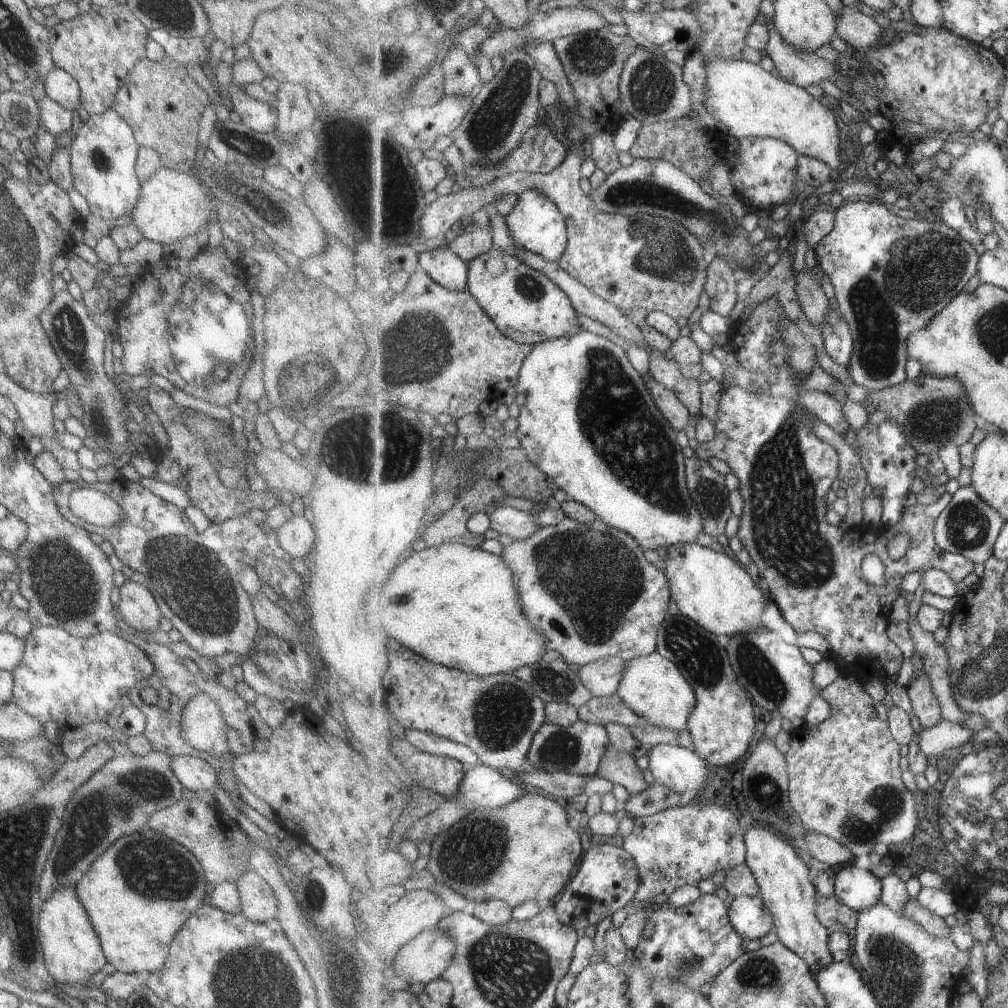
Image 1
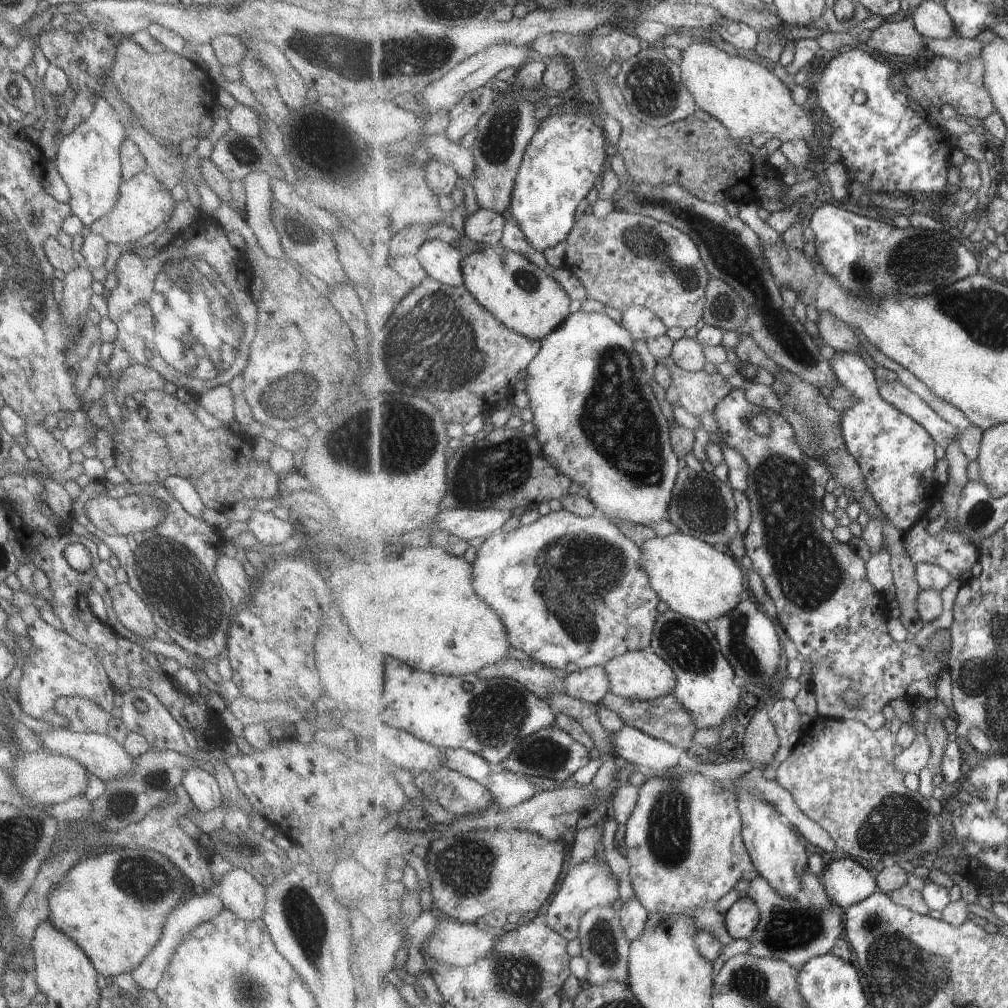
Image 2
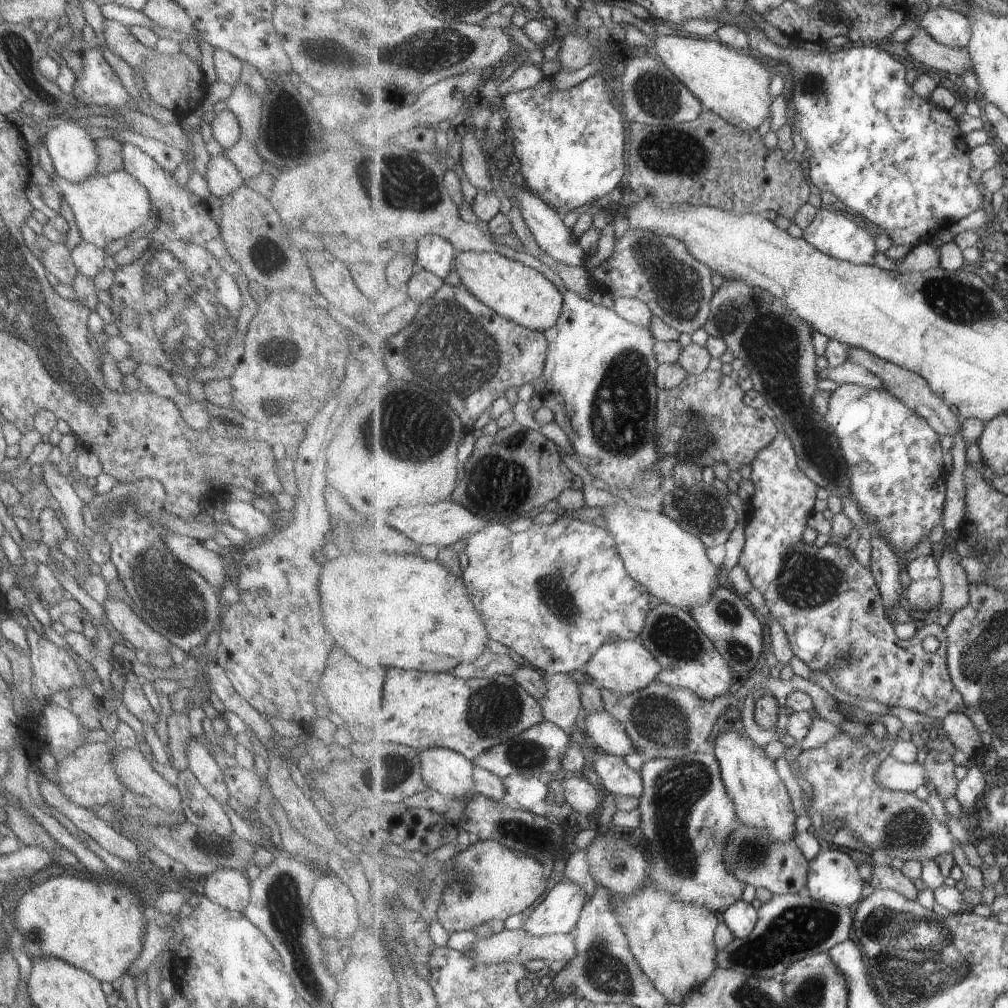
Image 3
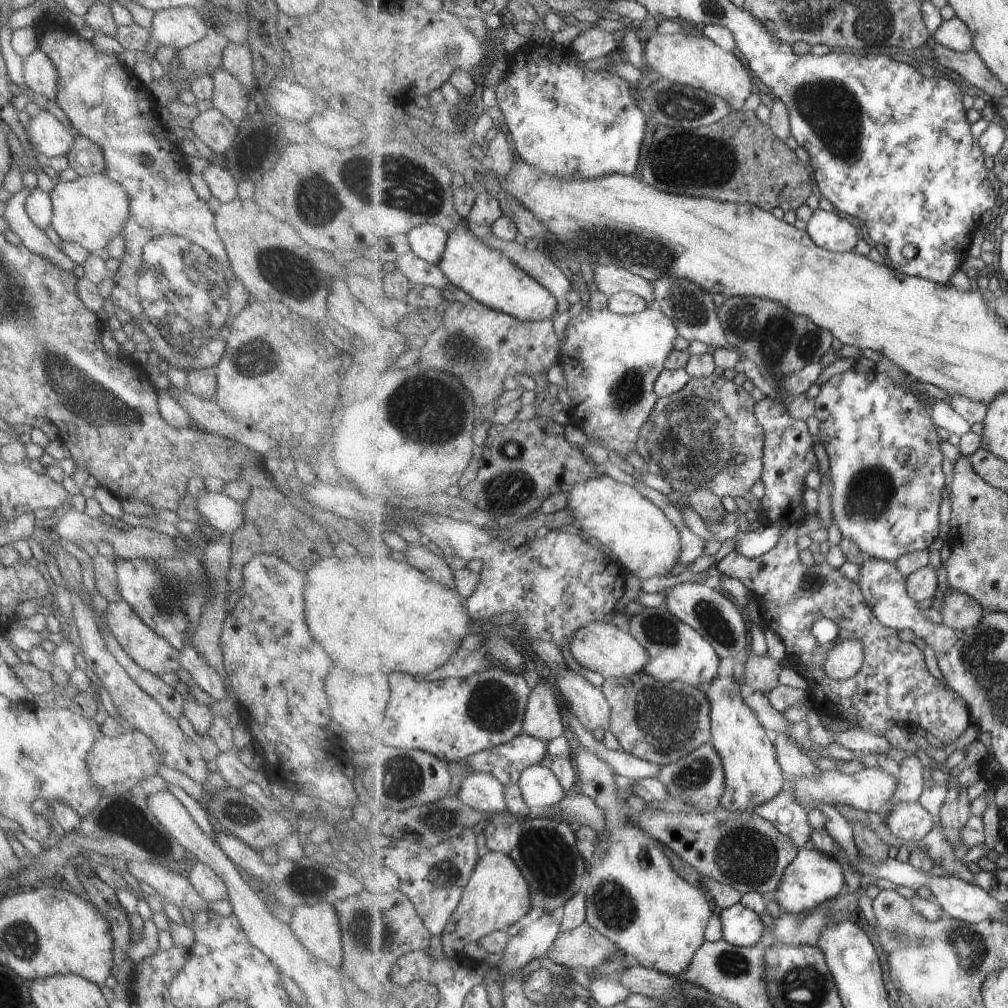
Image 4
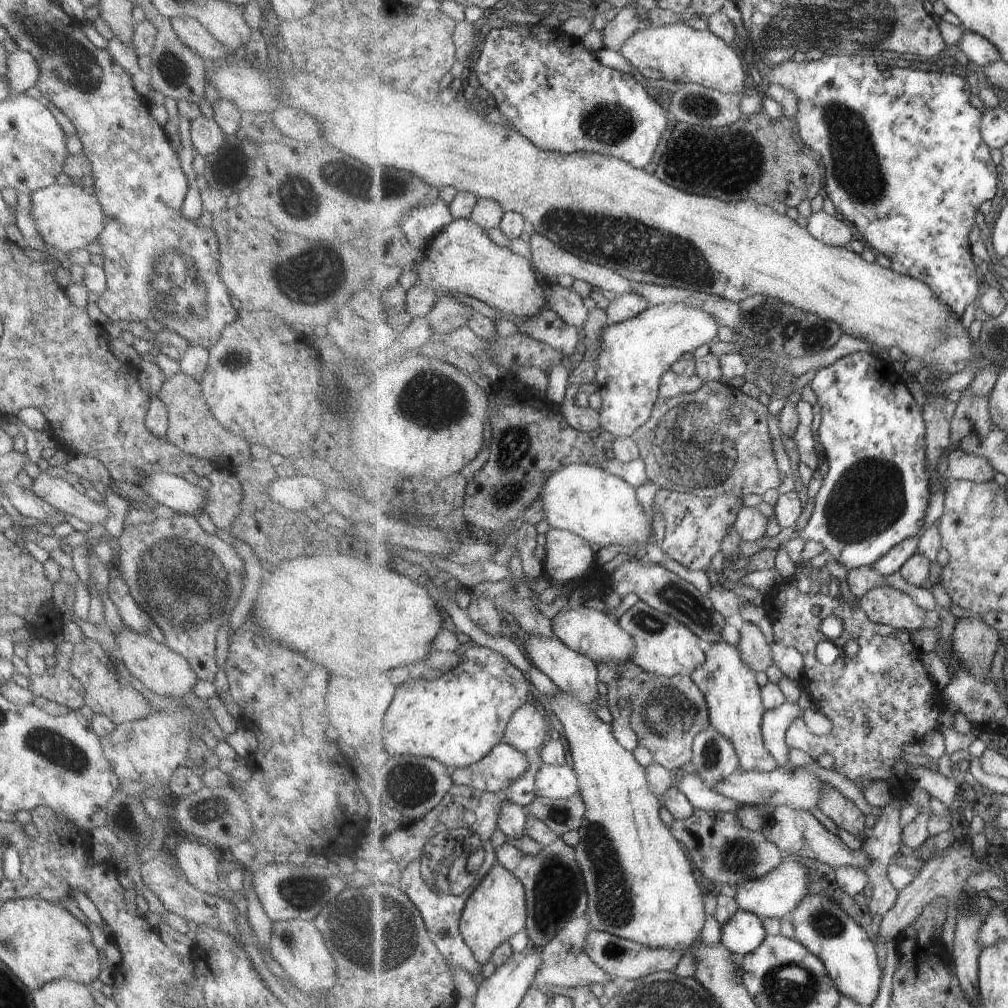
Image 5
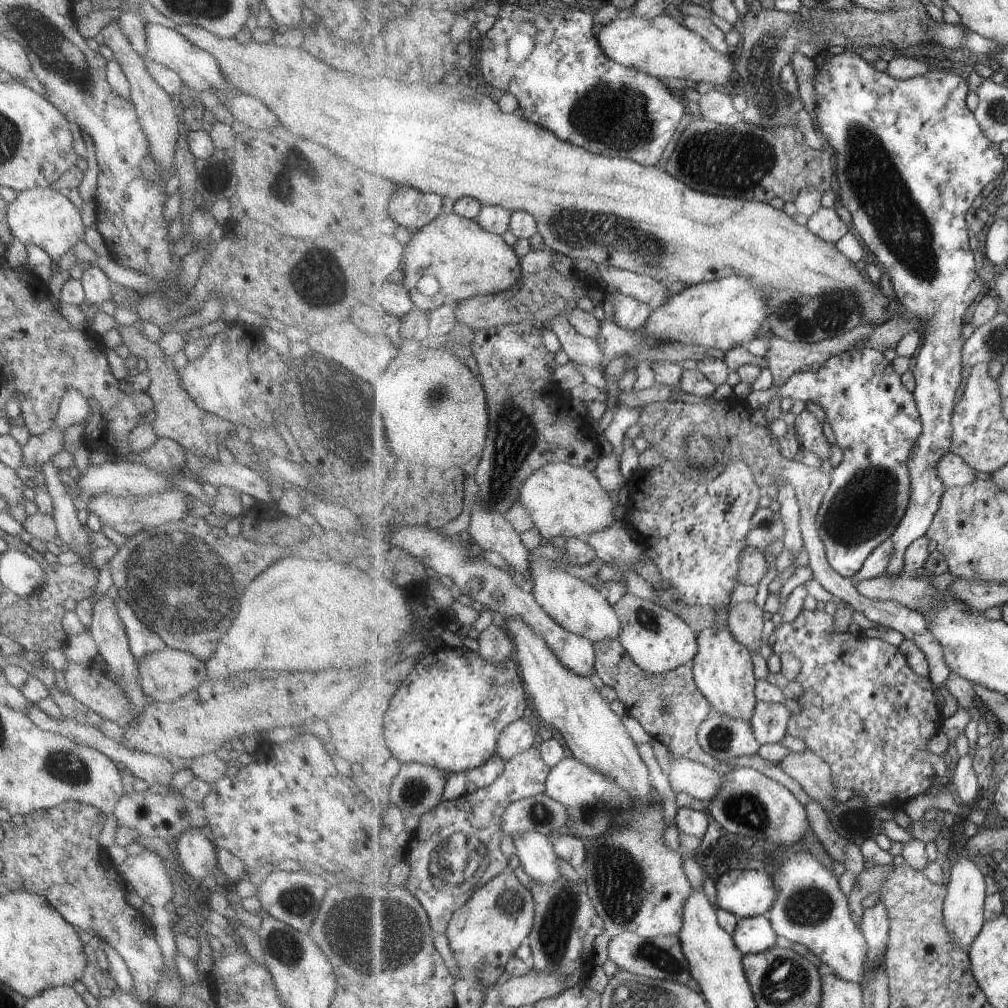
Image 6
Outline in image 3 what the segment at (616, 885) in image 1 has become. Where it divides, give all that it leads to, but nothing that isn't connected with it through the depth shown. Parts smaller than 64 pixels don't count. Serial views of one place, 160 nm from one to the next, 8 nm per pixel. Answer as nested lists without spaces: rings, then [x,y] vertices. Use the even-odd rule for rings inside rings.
[[[564,878],[527,917],[527,930],[532,935],[573,933],[587,902],[588,894],[583,885]]]

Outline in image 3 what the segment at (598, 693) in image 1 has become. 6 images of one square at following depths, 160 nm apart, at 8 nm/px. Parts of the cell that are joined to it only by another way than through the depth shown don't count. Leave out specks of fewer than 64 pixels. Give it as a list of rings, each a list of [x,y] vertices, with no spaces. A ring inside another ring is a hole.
[[[553,673],[545,674],[546,678],[546,692],[541,701],[546,720],[558,724],[564,728],[568,733],[570,726],[573,726],[579,720],[582,707],[582,684],[571,673]]]

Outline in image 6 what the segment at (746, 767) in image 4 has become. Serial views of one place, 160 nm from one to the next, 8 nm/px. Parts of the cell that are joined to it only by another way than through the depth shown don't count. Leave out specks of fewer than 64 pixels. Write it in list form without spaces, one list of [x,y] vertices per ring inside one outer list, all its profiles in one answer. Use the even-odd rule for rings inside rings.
[[[703,628],[698,632],[698,643],[699,652],[691,663],[699,690],[708,698],[713,709],[747,724],[751,723],[760,701],[756,697],[758,680],[755,678],[750,650],[737,642],[729,629]]]

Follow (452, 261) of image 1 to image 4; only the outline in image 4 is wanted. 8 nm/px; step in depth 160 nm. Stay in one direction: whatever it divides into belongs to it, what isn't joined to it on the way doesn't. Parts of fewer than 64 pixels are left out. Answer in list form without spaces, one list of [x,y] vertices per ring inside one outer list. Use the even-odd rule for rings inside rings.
[[[424,224],[408,236],[412,251],[423,260],[439,265],[448,241],[448,233],[439,225]]]

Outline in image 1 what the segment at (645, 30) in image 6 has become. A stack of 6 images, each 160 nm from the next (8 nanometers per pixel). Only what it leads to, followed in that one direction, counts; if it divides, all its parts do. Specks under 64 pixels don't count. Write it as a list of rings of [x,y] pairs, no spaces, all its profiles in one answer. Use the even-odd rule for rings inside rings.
[[[715,57],[701,66],[706,71],[707,112],[727,125],[729,135],[785,139],[798,154],[816,158],[832,170],[841,166],[841,136],[835,110],[823,106],[797,83],[773,76],[760,65]]]

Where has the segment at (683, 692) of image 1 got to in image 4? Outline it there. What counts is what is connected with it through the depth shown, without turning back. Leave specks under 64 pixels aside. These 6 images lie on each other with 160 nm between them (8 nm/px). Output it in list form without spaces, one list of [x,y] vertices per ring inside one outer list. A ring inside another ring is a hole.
[[[593,621],[582,627],[575,635],[570,650],[574,660],[584,668],[599,672],[603,677],[635,677],[643,673],[649,664],[649,651],[630,631],[624,631],[615,625]]]

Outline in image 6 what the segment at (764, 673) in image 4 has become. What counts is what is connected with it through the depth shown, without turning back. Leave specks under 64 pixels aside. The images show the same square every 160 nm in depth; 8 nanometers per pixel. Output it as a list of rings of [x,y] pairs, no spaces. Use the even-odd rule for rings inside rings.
[[[755,601],[731,602],[727,624],[733,636],[750,652],[761,652],[763,644],[763,628],[765,628],[764,609],[759,608]]]

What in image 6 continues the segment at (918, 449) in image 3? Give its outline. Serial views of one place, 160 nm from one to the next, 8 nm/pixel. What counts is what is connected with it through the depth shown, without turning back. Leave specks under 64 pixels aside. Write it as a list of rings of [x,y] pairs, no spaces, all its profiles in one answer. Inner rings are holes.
[[[861,348],[861,350],[851,350],[845,351],[844,353],[839,353],[834,357],[831,357],[827,362],[824,362],[819,366],[817,370],[805,370],[802,372],[797,372],[793,375],[786,383],[777,390],[773,385],[766,390],[751,391],[750,394],[745,398],[749,407],[752,409],[758,409],[761,404],[767,405],[770,400],[774,398],[785,398],[790,397],[793,400],[803,400],[806,402],[816,403],[823,408],[826,414],[826,422],[828,422],[834,432],[835,444],[842,449],[843,460],[833,468],[832,470],[832,483],[830,484],[830,489],[827,491],[825,498],[823,499],[822,505],[818,512],[818,529],[826,546],[826,555],[829,559],[830,565],[839,573],[841,576],[850,579],[851,576],[857,574],[857,572],[862,570],[862,566],[865,561],[871,556],[871,553],[878,547],[887,541],[888,538],[892,538],[893,533],[896,532],[897,527],[903,520],[903,517],[908,512],[908,504],[912,498],[912,474],[910,472],[909,462],[916,448],[916,442],[924,432],[923,422],[920,417],[920,410],[916,403],[916,398],[914,393],[909,392],[905,386],[903,386],[903,380],[901,380],[901,375],[893,370],[891,363],[887,362],[887,358],[883,356],[882,352],[872,348]]]

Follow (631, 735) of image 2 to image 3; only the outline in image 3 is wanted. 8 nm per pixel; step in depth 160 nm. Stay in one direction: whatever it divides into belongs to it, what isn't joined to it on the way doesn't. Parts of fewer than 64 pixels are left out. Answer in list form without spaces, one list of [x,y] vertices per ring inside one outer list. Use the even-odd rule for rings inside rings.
[[[599,711],[585,716],[584,731],[602,752],[617,755],[639,754],[628,730],[609,711]]]

